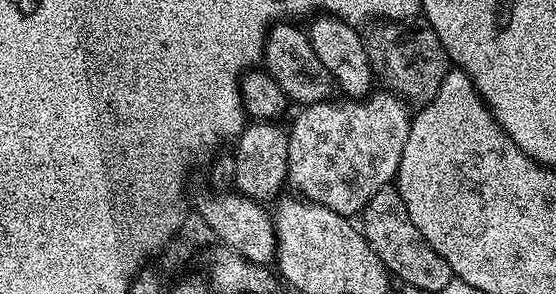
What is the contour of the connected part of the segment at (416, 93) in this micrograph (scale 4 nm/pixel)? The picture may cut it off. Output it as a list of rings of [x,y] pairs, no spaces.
[[[386,20],[374,28],[370,35],[365,35],[364,41],[375,79],[383,82],[386,85],[383,87],[389,93],[398,95],[411,107],[427,106],[432,96],[436,96],[446,73],[452,69],[444,44],[440,44],[440,36],[436,36],[436,32],[424,20]]]

